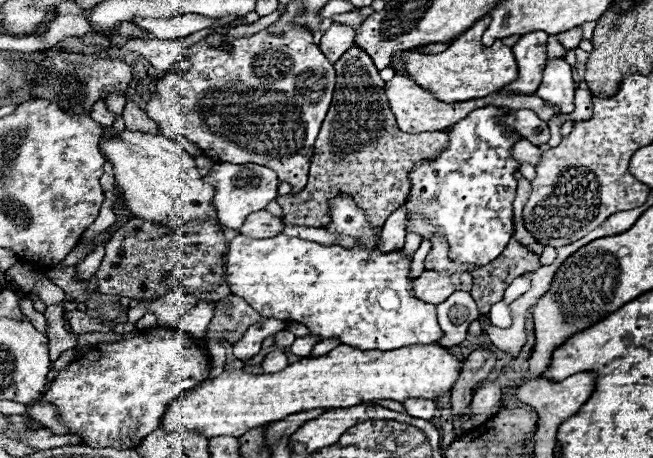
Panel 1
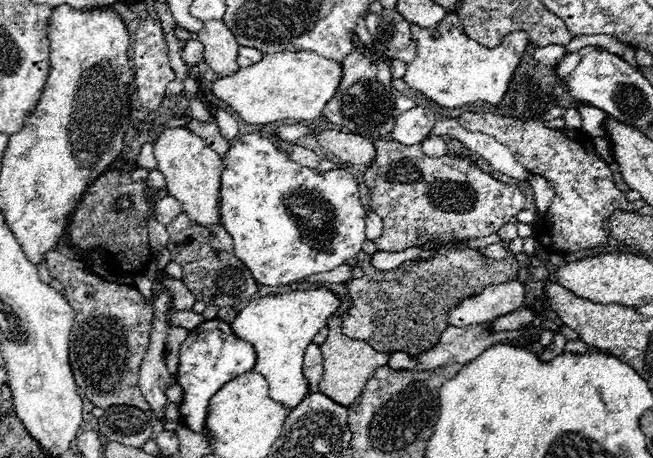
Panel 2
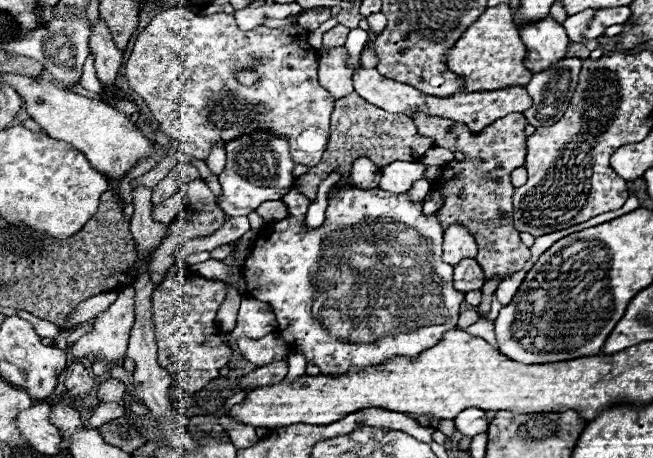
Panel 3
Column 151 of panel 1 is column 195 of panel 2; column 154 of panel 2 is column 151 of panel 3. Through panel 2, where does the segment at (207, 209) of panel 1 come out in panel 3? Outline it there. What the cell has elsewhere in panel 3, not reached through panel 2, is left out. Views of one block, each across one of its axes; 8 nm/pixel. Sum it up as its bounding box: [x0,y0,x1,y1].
[4,74,154,180]

